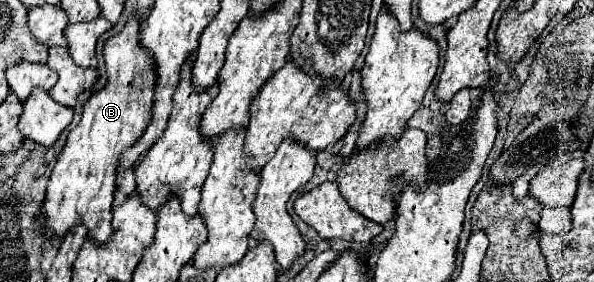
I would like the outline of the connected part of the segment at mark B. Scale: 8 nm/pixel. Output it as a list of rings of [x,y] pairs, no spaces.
[[[130,17],[122,33],[114,35],[104,45],[108,85],[94,93],[82,111],[82,121],[70,131],[64,151],[52,171],[48,193],[44,199],[44,217],[50,237],[66,237],[76,225],[88,229],[86,237],[94,243],[106,243],[112,235],[112,201],[116,191],[116,167],[120,153],[134,145],[150,123],[154,107],[156,73],[152,55],[140,45],[140,23]]]

